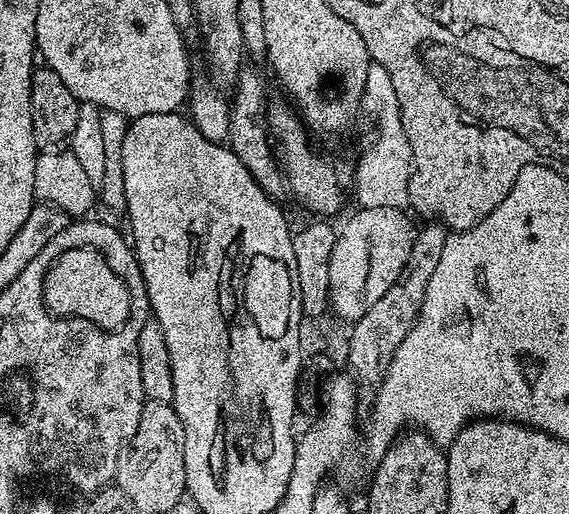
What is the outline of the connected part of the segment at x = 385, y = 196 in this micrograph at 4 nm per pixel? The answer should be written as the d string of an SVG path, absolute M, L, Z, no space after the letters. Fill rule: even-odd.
M375 67L365 77L365 93L361 93L360 112L375 122L375 136L371 143L363 147L359 155L359 165L353 171L353 195L359 198L358 206L369 209L403 209L409 204L409 177L411 176L411 150L409 149L409 137L405 137L405 129L401 125L401 107L397 105L397 92L393 89L393 81L385 69Z

